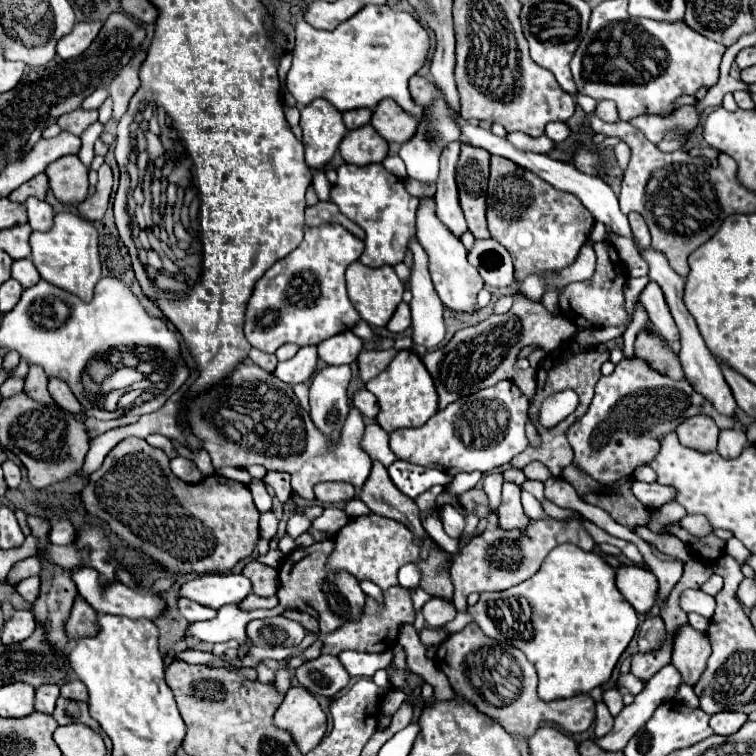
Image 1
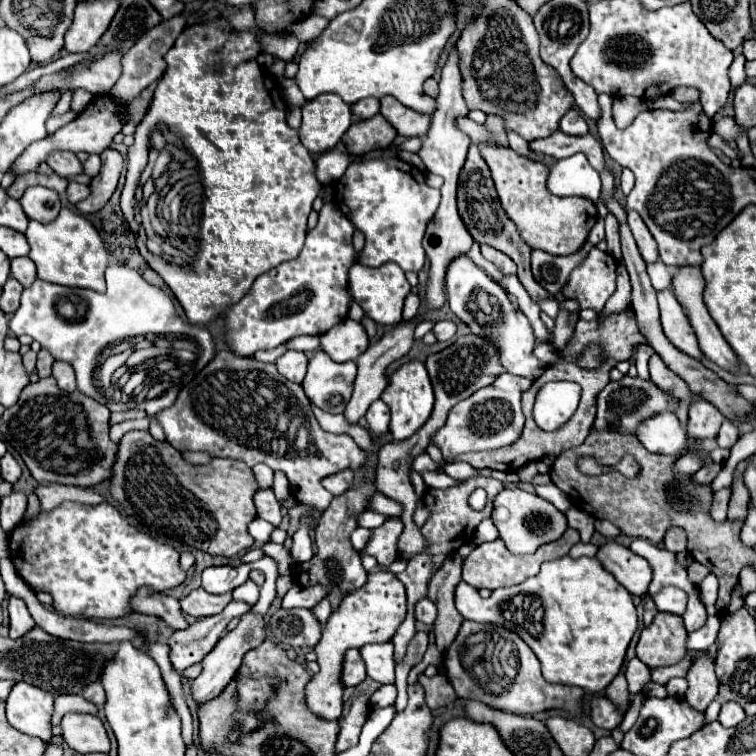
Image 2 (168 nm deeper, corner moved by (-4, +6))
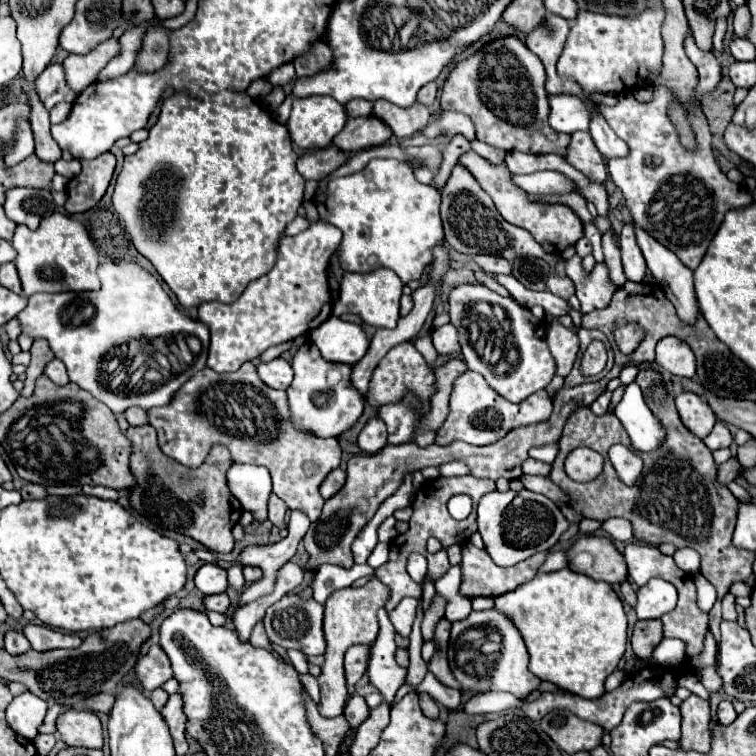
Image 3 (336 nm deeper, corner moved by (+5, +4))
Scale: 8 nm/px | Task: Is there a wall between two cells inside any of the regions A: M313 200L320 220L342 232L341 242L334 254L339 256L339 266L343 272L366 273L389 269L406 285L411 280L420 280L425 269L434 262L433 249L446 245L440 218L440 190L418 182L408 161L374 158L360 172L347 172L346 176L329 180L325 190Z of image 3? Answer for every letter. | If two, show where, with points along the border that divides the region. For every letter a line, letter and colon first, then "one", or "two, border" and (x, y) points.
A: one

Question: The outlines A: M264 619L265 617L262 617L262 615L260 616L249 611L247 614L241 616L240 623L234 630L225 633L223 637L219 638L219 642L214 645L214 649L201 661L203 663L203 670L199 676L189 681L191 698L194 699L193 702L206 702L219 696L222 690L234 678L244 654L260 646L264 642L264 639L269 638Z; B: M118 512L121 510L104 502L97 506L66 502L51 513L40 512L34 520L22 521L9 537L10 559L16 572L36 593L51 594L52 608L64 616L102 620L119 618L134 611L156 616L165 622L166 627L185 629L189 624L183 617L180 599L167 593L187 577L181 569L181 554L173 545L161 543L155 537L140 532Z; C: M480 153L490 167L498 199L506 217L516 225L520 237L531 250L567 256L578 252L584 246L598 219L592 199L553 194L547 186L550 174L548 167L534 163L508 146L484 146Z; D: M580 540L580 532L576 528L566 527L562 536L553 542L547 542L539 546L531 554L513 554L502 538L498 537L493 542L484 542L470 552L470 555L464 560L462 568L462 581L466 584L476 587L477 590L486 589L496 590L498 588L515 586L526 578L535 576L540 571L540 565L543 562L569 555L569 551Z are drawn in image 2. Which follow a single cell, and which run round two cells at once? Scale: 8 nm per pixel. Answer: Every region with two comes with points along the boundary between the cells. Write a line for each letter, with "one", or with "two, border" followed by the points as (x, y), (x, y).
A: one
B: two, border (166, 591), (158, 591), (150, 586), (142, 585), (129, 600), (129, 606), (132, 611)
C: one
D: one

